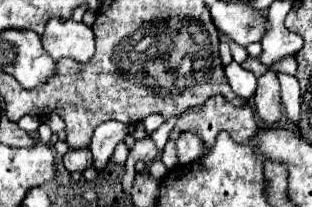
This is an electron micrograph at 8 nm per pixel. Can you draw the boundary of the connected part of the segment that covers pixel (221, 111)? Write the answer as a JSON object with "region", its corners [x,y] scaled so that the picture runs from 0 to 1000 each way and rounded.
{"region":[[[696,454],[696,464],[670,473],[651,512],[631,512],[631,522],[593,531],[593,541],[574,560],[561,618],[554,618],[548,647],[542,647],[542,686],[535,686],[529,725],[516,734],[516,773],[522,773],[522,792],[529,792],[535,812],[567,802],[561,676],[574,667],[580,638],[625,638],[625,647],[638,647],[638,657],[651,667],[651,686],[657,686],[657,725],[670,725],[670,715],[683,705],[683,686],[689,686],[689,657],[696,657],[708,628],[734,638],[740,667],[747,667],[753,686],[779,686],[779,676],[798,676],[798,667],[824,638],[824,618],[830,618],[830,609],[824,609],[824,570],[817,570],[811,512],[804,512],[798,493],[785,493],[779,512],[753,512],[753,502],[740,502],[734,483],[721,483],[721,464]]]}

